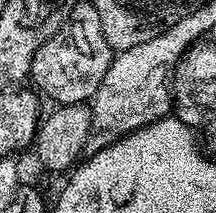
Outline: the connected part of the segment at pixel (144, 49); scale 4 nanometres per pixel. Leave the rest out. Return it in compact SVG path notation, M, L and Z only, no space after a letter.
M175 22L155 38L114 55L111 66L107 74L103 74L103 82L91 101L93 127L98 133L106 132L109 138L125 136L170 115L169 78L174 75L173 68L184 52L194 47L189 41L189 32L189 24Z

